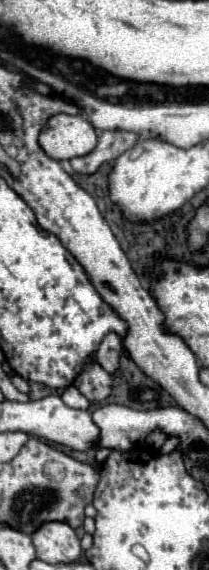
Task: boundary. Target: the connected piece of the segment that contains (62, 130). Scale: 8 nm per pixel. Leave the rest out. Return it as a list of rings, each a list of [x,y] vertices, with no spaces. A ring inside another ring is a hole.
[[[54,115],[40,133],[42,149],[56,161],[86,155],[96,143],[96,131],[82,115]]]

